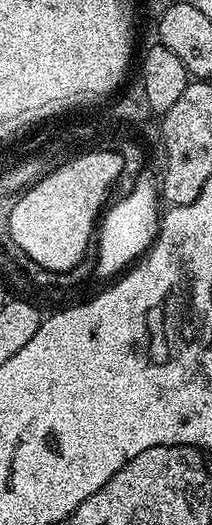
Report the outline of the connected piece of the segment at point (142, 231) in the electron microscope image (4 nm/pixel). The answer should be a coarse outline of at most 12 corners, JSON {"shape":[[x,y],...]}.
{"shape":[[145,165],[130,194],[105,211],[96,236],[100,274],[152,246],[160,184]]}

